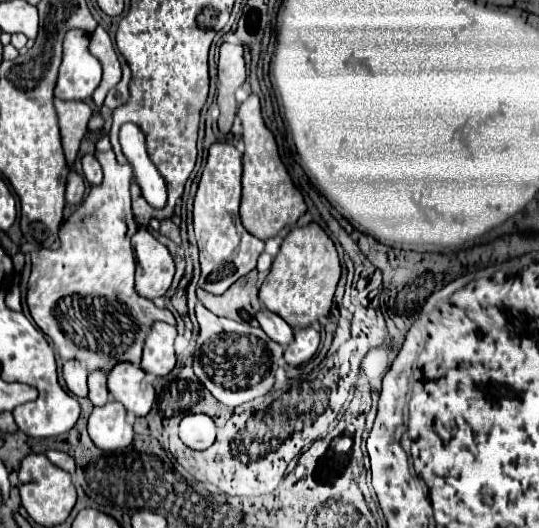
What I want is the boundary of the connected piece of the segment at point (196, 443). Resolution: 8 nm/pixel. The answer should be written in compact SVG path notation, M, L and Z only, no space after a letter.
M186 414L180 422L180 440L194 450L206 450L216 440L214 420L206 414Z

